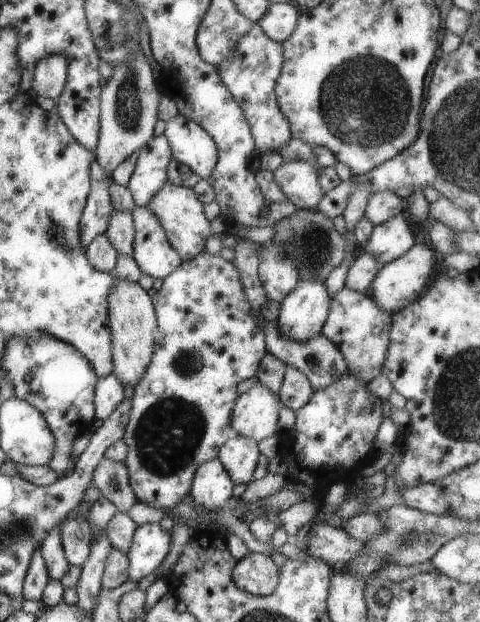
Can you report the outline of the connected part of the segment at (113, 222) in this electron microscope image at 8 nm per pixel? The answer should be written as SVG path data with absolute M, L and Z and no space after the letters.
M113 208L109 214L105 235L118 255L131 256L134 231L131 211Z

